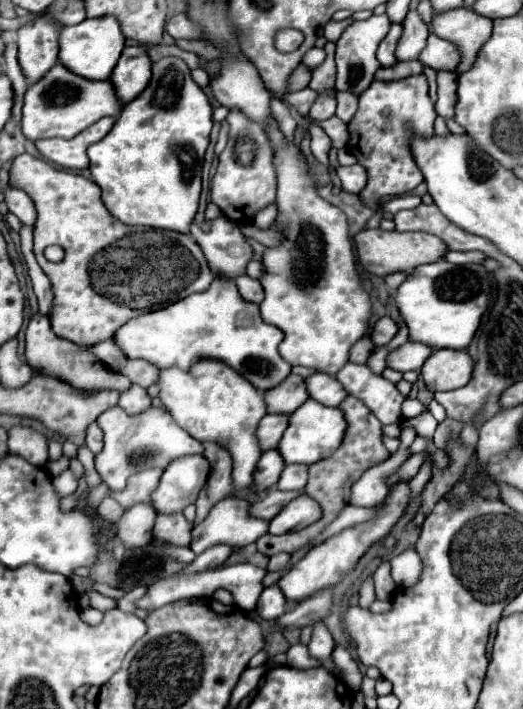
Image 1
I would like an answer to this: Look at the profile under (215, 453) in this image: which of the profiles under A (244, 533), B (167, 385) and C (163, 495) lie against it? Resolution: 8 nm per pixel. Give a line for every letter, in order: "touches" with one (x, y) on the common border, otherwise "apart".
A: touches (212, 508)
B: touches (228, 451)
C: touches (206, 478)

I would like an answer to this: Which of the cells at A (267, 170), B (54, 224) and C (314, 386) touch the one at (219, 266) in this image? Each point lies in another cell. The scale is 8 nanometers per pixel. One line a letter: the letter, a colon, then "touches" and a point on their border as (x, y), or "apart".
A: touches (230, 218)
B: touches (203, 255)
C: apart

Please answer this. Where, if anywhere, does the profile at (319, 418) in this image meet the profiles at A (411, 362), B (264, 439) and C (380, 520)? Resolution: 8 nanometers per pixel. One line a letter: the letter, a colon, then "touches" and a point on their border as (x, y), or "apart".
A: apart
B: touches (283, 431)
C: apart

